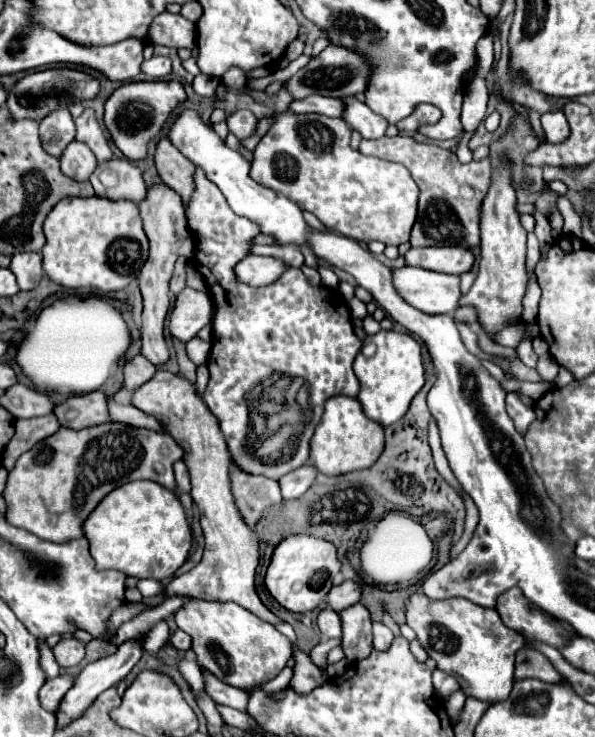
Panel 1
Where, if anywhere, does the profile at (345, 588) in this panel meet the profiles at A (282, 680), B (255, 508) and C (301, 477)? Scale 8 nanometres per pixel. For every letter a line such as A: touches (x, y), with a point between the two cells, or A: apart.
A: apart
B: apart
C: apart

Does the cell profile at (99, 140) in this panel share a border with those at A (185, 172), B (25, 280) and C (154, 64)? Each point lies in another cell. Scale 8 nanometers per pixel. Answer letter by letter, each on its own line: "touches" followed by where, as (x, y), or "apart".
A: apart
B: apart
C: apart

